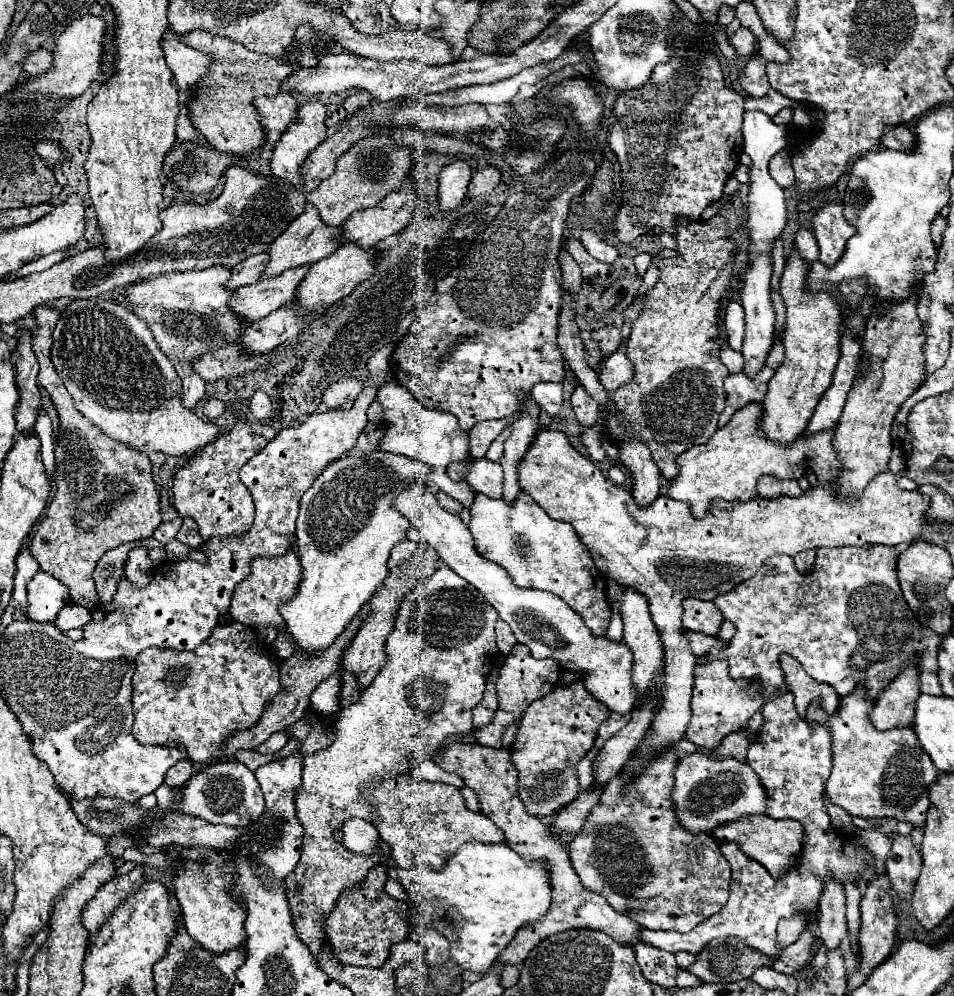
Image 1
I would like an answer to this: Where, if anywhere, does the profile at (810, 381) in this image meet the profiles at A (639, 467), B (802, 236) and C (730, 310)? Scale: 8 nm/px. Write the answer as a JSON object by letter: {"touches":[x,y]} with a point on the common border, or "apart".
{"A":"apart","B":{"touches":[801,254]},"C":"apart"}

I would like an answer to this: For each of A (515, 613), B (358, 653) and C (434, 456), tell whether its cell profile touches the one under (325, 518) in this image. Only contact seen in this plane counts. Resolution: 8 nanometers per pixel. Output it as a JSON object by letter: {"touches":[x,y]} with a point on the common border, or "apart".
{"A":{"touches":[399,493]},"B":{"touches":[379,588]},"C":{"touches":[409,458]}}

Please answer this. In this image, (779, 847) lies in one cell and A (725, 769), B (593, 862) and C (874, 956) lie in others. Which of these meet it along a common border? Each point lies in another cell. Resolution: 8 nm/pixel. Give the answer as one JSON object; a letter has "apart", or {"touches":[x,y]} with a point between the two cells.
{"A":{"touches":[737,819]},"B":{"touches":[714,838]},"C":"apart"}

